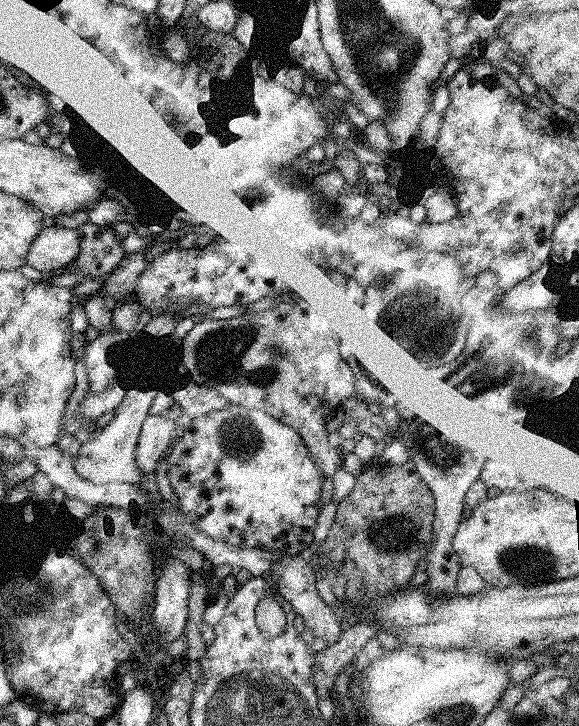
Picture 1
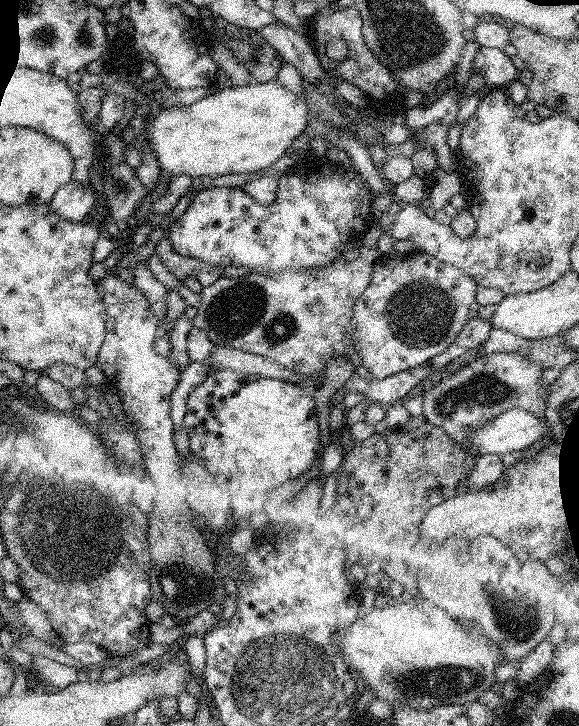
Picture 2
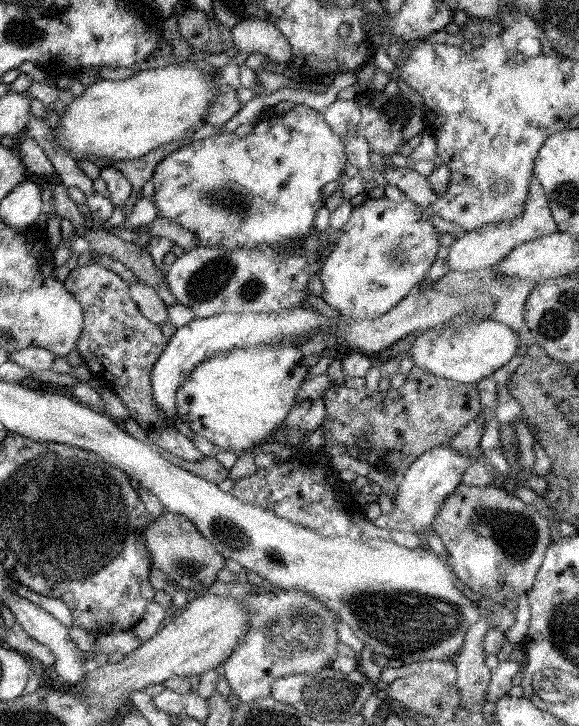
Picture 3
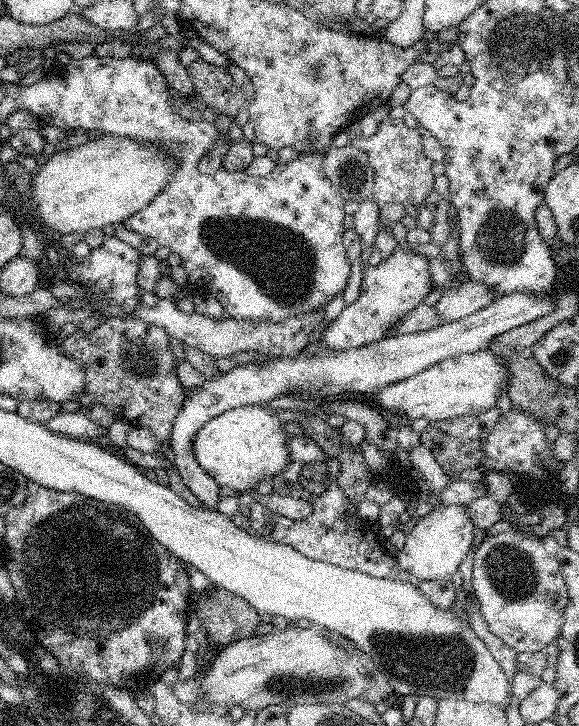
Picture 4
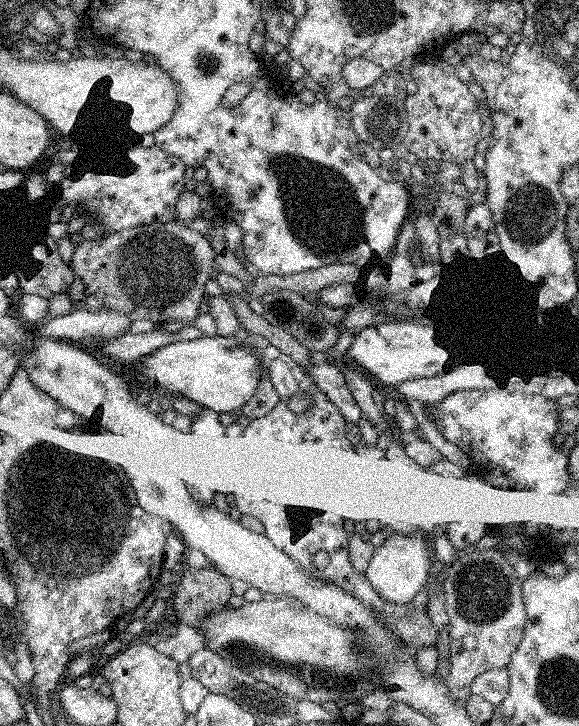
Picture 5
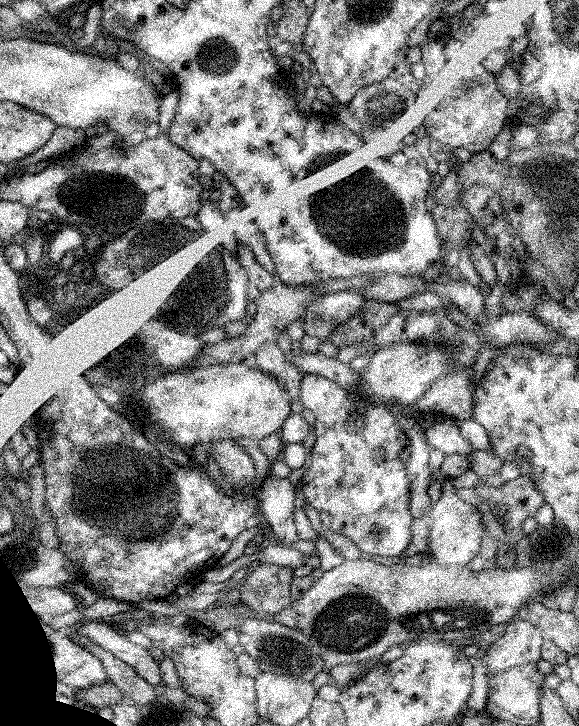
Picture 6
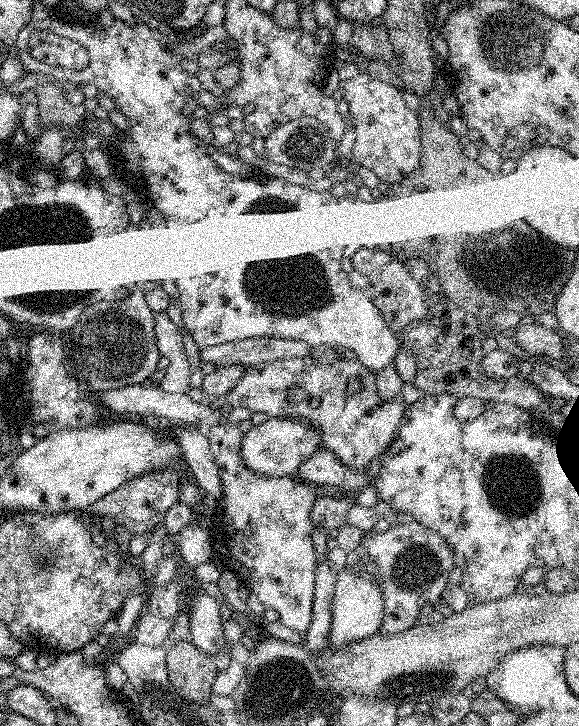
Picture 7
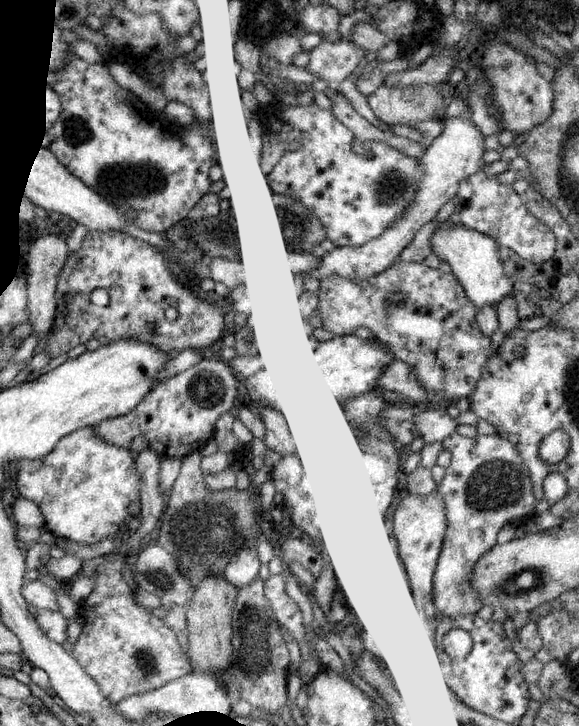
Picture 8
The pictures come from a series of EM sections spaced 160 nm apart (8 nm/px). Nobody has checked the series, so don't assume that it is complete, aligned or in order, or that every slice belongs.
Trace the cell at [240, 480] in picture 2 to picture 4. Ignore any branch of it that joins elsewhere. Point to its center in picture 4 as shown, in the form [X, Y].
[248, 445]

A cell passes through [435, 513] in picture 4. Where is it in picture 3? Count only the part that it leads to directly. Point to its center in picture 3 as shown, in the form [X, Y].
[422, 491]

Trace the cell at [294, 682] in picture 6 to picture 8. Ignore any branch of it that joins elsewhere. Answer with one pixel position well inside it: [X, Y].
[198, 697]

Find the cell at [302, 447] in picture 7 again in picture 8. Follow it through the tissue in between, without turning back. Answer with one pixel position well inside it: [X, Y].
[343, 368]

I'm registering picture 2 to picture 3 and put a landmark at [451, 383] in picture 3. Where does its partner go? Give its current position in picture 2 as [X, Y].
[457, 449]

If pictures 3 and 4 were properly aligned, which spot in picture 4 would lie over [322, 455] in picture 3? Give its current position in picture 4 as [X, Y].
[346, 500]

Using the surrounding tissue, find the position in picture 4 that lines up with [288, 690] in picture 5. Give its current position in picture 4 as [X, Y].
[337, 706]

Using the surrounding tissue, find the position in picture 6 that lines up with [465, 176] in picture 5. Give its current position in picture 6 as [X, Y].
[490, 162]

